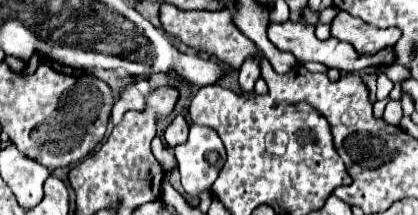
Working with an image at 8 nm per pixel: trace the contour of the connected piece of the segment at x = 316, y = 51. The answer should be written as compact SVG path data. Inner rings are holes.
M286 21L286 23L270 23L268 25L268 39L280 49L280 51L288 51L292 53L298 61L318 61L326 67L336 67L338 71L362 71L366 67L380 67L380 65L392 65L396 61L396 53L394 47L386 47L384 51L378 51L376 55L360 55L356 53L356 49L350 43L344 43L336 37L328 39L328 41L320 41L316 39L314 33L315 27L313 25L304 25L302 21Z

